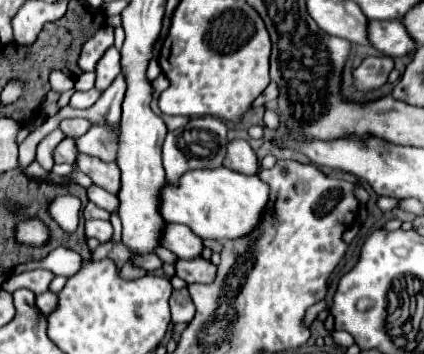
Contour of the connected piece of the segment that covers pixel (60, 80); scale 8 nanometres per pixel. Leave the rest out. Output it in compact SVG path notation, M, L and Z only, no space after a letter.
M54 71L54 75L50 75L50 85L51 89L56 91L56 93L62 94L64 91L74 87L74 81L68 77L68 74Z

